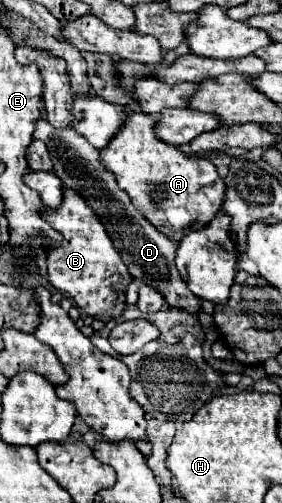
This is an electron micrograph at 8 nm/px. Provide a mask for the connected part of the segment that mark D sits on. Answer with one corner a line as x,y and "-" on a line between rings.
39,119
35,123
35,139
41,139
51,153
53,159
53,171
63,181
63,185
79,191
87,203
95,209
99,219
103,221
115,249
119,249
125,265
131,269
131,275
135,279
143,279
147,285
159,289
163,293
165,301
171,307
187,309
189,313
197,313
201,309
199,299
187,289
185,281
179,277
179,271
175,269
175,249
177,243
173,243
169,237
165,237
153,223
149,223
131,203
127,193
119,189
115,175
107,173
103,169
103,163
99,161
99,151
73,127
55,129
47,119

